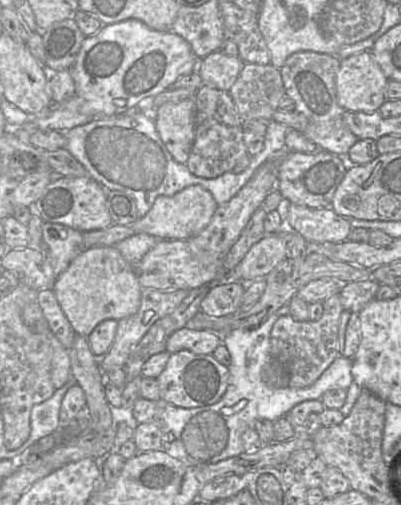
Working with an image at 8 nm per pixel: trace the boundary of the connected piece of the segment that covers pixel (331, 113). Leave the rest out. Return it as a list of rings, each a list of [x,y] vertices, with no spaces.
[[[299,51],[290,55],[279,70],[285,95],[293,100],[295,111],[308,119],[303,135],[318,149],[344,157],[358,139],[344,125],[342,116],[345,110],[337,103],[335,82],[339,67],[340,59],[336,55]]]

